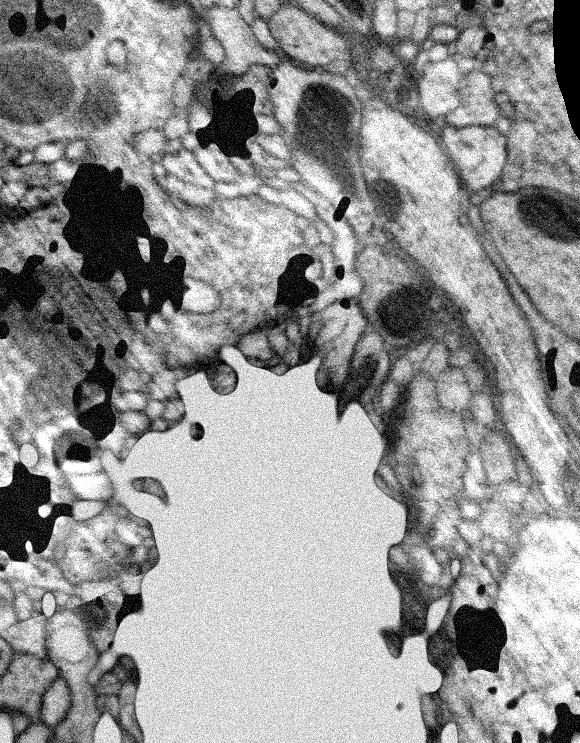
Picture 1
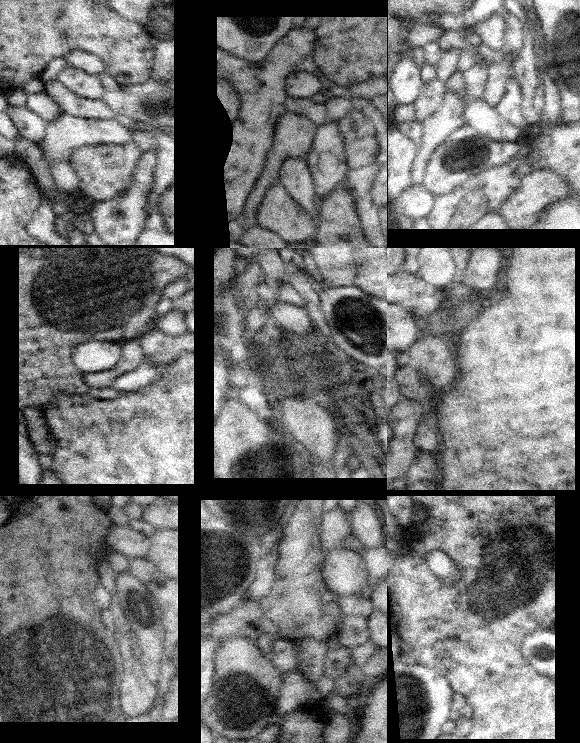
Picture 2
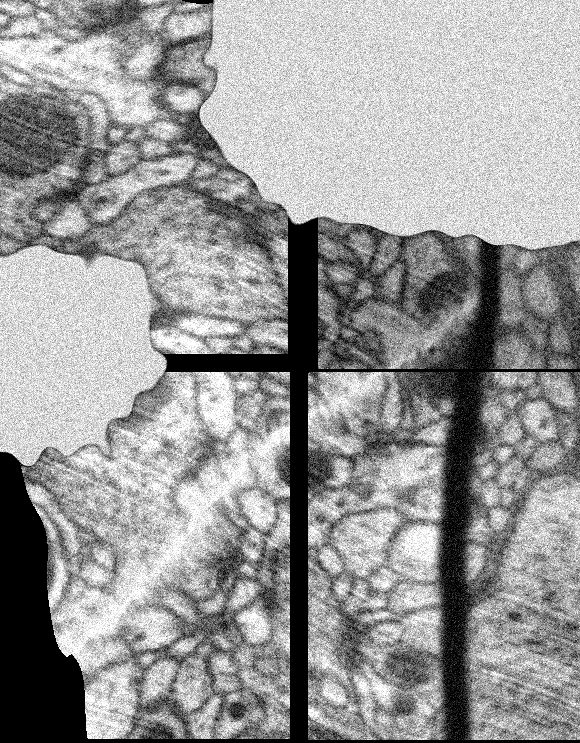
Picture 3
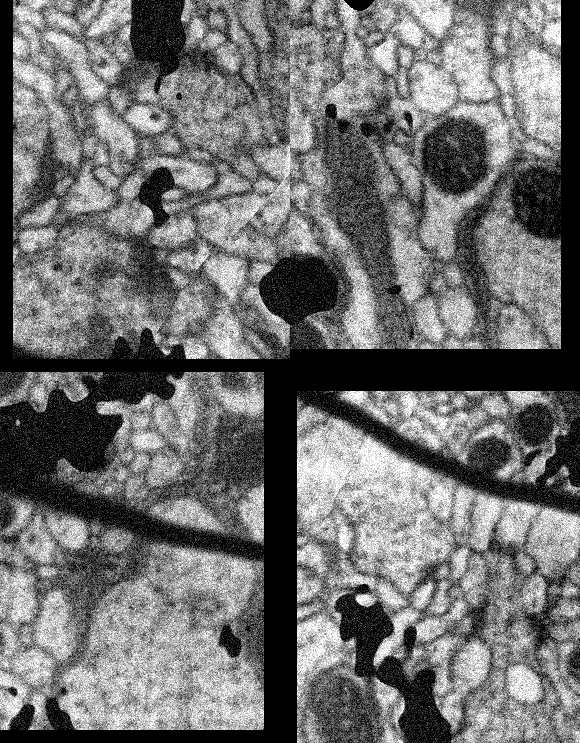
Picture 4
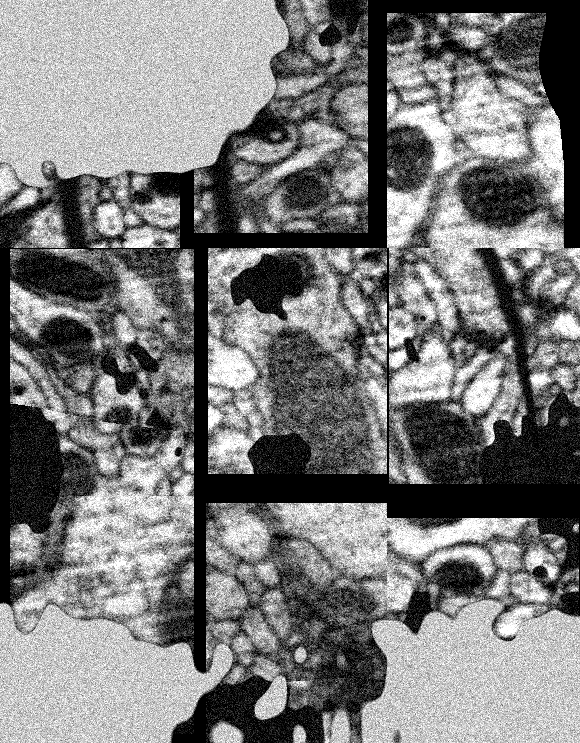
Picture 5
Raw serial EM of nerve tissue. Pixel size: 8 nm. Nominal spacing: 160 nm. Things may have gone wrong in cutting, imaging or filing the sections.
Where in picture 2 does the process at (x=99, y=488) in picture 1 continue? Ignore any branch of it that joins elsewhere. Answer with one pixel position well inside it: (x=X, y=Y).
(x=403, y=151)

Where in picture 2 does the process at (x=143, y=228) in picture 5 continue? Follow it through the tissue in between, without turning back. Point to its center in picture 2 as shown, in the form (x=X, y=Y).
(x=464, y=153)

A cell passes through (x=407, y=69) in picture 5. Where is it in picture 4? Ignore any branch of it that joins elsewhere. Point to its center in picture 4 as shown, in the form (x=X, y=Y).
(x=465, y=53)

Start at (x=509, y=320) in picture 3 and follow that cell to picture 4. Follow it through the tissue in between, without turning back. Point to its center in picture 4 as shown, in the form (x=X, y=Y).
(x=426, y=310)

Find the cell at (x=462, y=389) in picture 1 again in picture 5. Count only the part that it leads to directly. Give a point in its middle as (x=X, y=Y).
(x=223, y=596)

